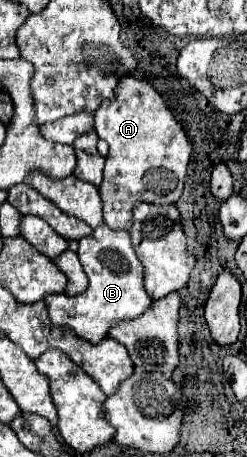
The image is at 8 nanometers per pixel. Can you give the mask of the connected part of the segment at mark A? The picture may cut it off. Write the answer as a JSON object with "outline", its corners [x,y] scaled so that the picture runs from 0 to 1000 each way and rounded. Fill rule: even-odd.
{"outline":[[[498,166],[466,188],[457,219],[425,219],[377,254],[393,298],[441,315],[417,398],[401,407],[425,490],[522,503],[530,455],[555,442],[709,446],[741,420],[749,372],[781,324],[644,201],[563,171]]]}

